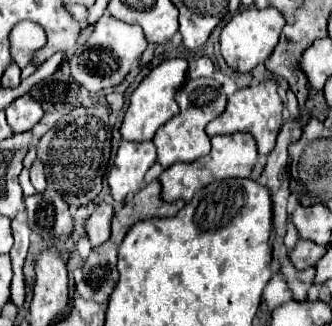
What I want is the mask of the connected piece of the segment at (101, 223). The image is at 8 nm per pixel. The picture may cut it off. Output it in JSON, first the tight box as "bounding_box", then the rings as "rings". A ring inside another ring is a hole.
{"bounding_box":[87,203,113,247],"rings":[[[99,203],[99,207],[95,209],[95,213],[89,217],[87,221],[87,233],[91,239],[91,245],[97,247],[101,243],[105,243],[109,239],[109,225],[111,225],[111,217],[113,217],[113,207],[109,203]]]}

